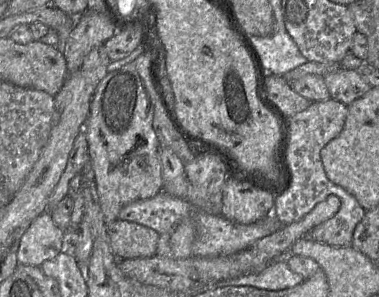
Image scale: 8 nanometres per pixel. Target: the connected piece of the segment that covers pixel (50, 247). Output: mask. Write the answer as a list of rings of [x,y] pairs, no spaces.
[[[51,212],[40,214],[29,226],[21,238],[17,258],[21,265],[40,267],[63,252],[65,231],[53,221]]]

